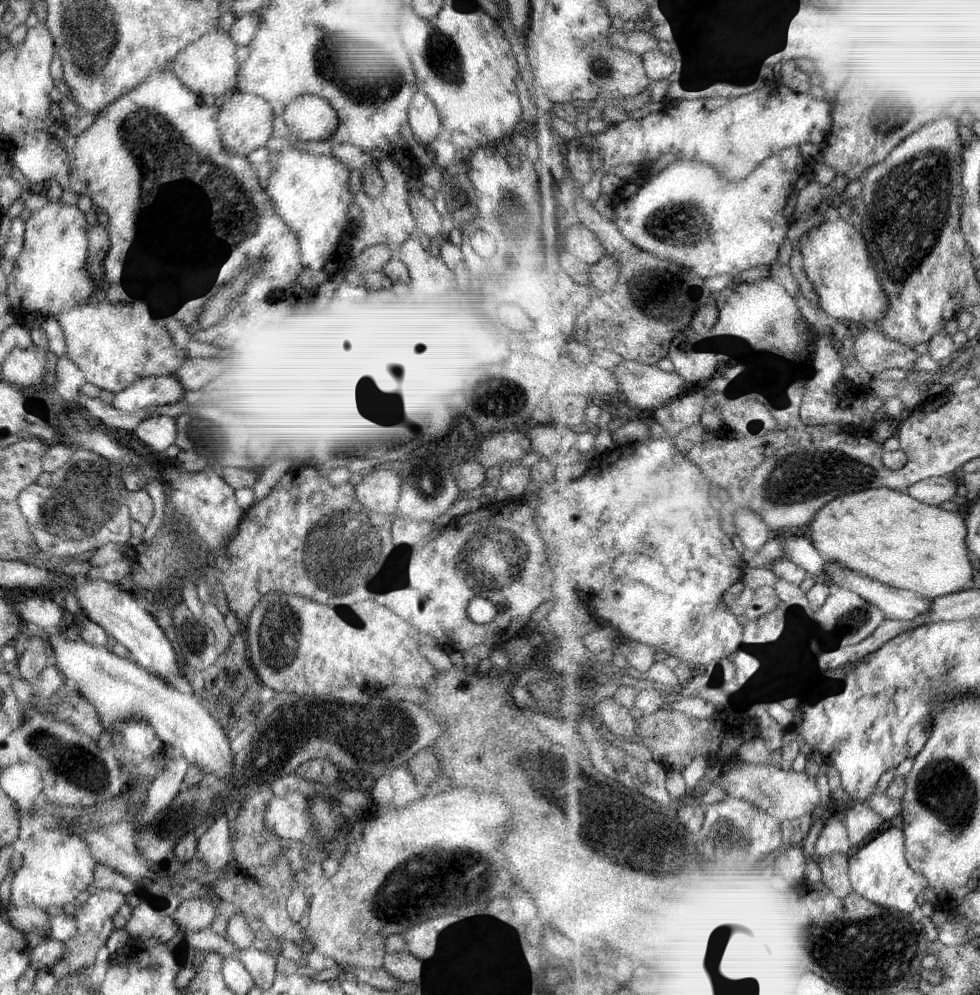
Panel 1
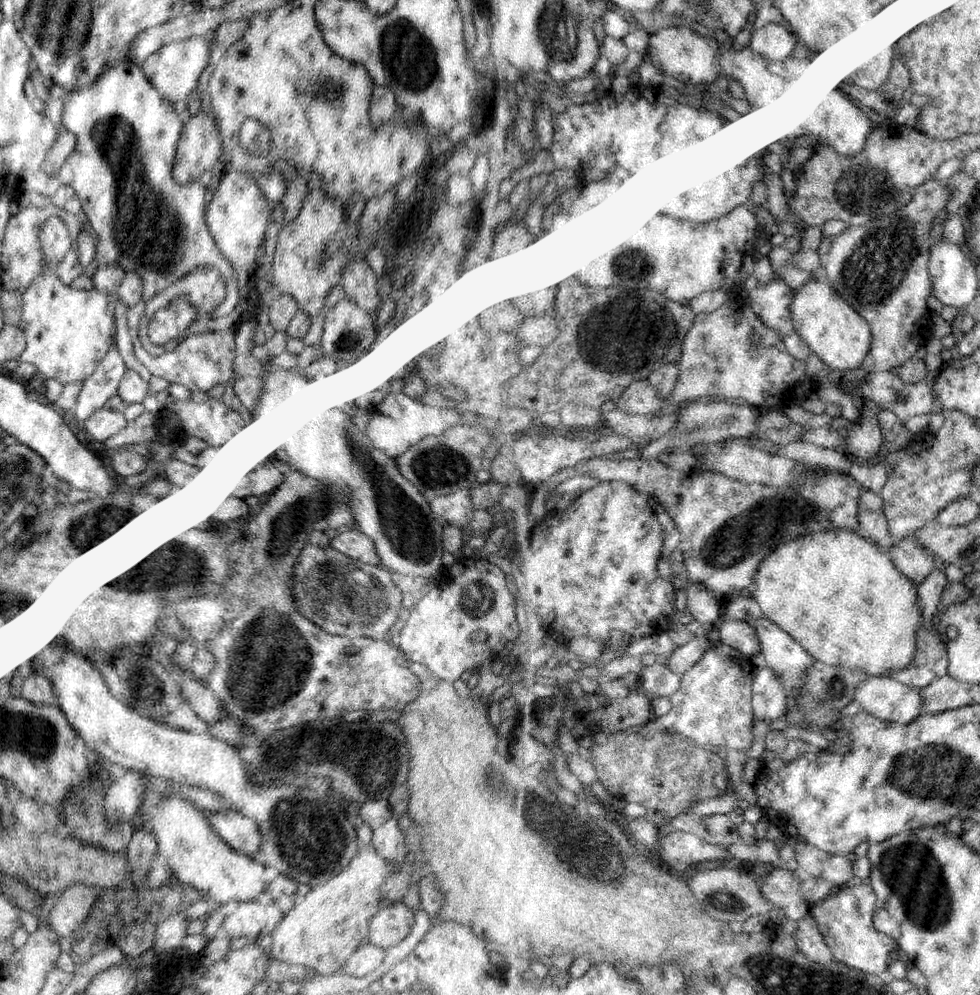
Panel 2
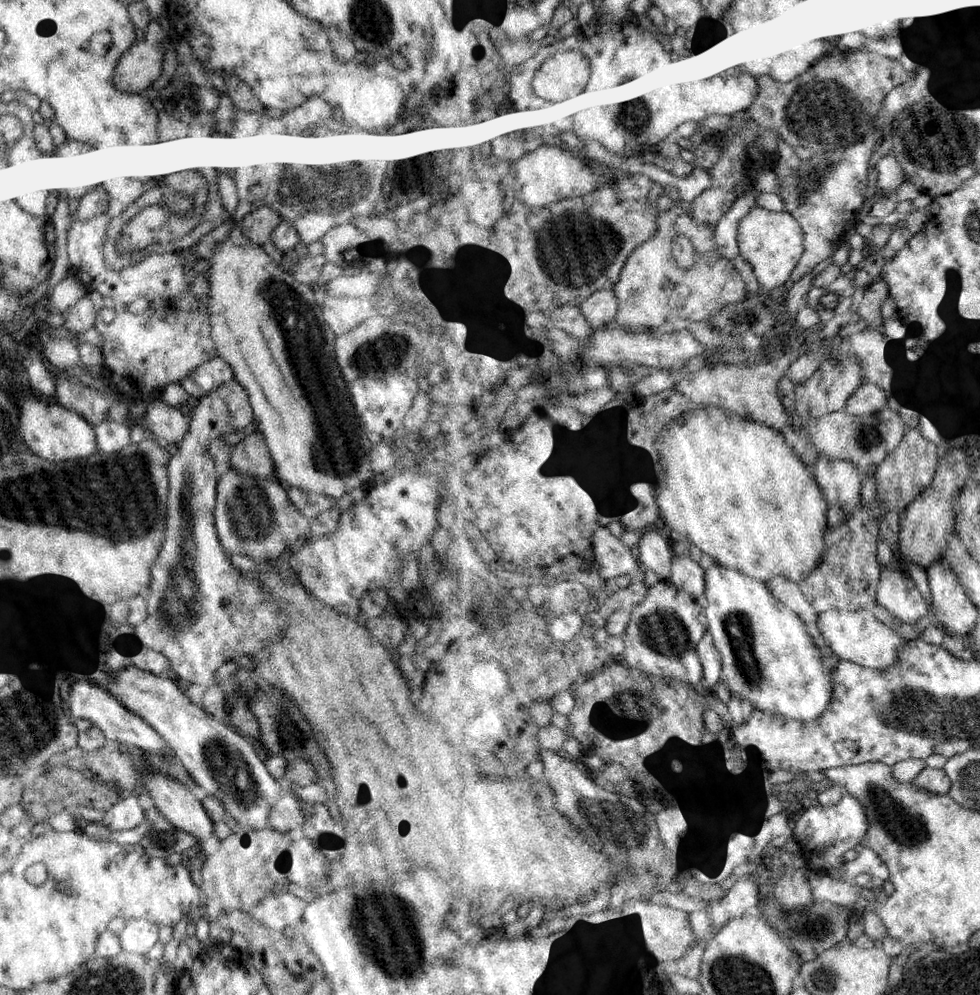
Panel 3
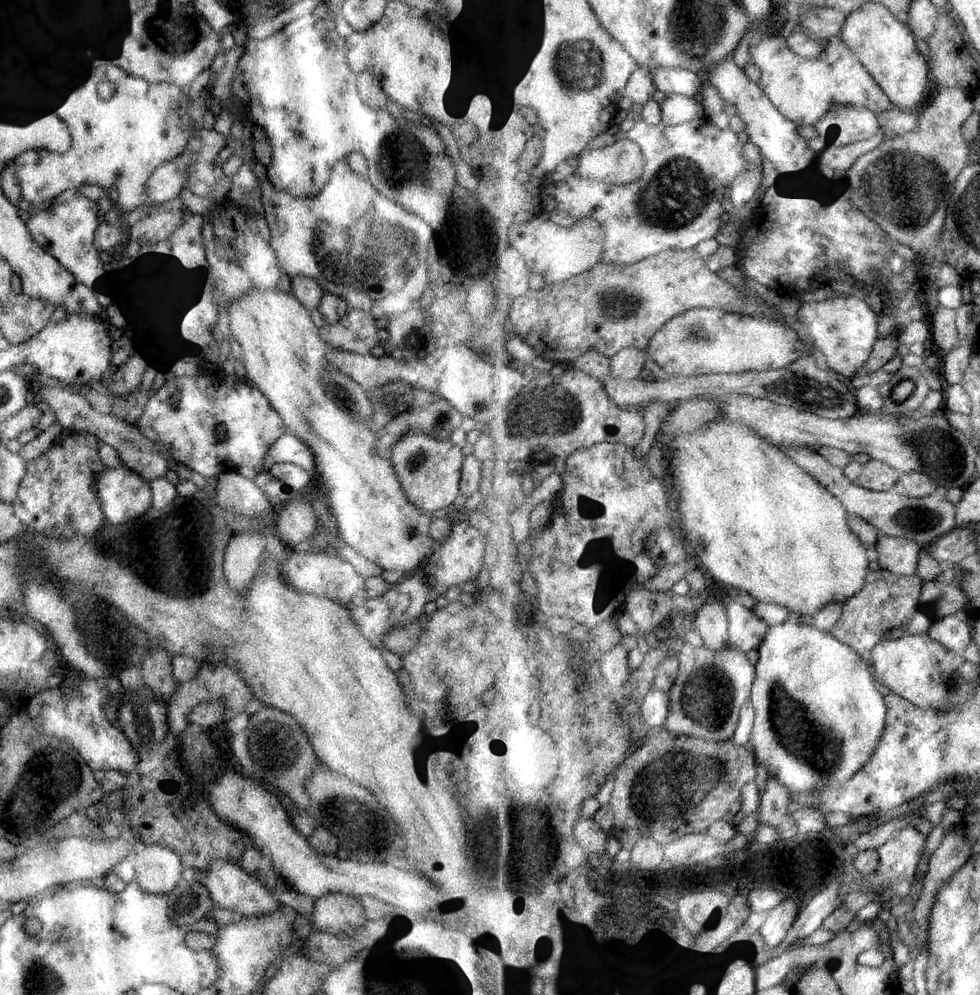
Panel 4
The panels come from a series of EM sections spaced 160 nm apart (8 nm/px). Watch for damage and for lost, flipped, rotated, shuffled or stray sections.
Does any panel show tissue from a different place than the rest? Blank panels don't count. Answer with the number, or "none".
none

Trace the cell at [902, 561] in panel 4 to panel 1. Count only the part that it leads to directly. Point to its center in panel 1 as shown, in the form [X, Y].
[935, 490]

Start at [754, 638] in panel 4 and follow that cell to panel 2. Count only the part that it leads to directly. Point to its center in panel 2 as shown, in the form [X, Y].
[740, 635]

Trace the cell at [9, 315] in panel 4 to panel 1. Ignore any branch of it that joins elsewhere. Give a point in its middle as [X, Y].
[24, 368]

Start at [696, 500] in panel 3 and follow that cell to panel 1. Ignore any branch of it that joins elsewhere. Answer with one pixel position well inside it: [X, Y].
[887, 534]

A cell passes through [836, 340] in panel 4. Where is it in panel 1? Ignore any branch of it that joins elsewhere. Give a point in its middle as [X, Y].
[841, 267]

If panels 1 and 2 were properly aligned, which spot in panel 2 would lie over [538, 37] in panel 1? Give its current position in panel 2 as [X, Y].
[501, 14]

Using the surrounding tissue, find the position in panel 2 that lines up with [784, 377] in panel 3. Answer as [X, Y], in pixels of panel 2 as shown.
[864, 477]

